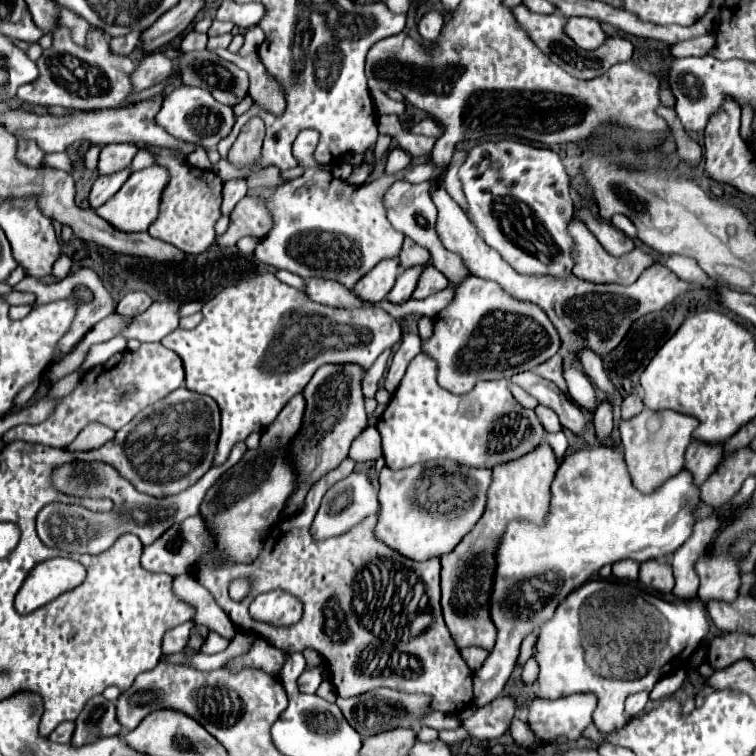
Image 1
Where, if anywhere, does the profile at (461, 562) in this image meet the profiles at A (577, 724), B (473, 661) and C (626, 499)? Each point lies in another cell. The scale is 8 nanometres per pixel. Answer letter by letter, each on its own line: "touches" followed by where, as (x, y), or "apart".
A: apart
B: touches (476, 646)
C: touches (496, 553)

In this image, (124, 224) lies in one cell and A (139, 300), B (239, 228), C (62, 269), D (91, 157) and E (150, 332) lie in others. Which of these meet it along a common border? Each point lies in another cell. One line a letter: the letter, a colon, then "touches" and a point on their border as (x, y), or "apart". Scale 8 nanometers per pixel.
A: apart
B: apart
C: apart
D: apart
E: apart

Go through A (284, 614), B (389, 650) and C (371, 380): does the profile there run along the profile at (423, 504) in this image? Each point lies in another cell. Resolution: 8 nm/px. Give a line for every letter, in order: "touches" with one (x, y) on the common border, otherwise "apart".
A: apart
B: touches (404, 555)
C: apart

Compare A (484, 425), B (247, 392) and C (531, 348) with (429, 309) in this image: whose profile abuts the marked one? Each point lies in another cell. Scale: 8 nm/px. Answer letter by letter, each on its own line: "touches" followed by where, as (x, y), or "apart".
A: apart
B: touches (388, 312)
C: touches (447, 304)

